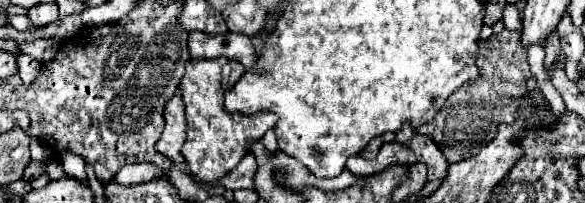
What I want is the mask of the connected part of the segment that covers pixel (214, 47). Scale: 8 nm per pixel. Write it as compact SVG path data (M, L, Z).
M192 31L188 47L190 47L192 59L228 57L228 59L240 61L246 69L252 69L258 59L250 37L242 33L232 33L232 31L224 35L206 35L200 31Z

